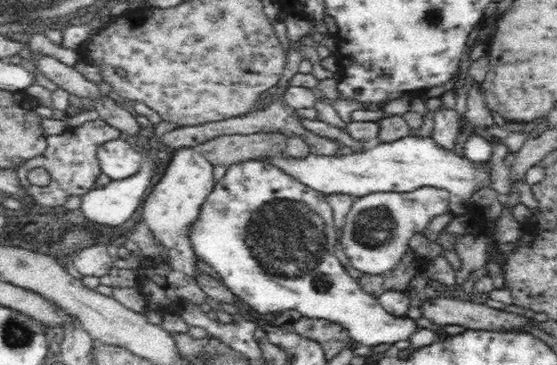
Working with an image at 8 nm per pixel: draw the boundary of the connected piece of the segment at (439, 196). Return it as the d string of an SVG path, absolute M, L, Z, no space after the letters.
M428 186L414 193L371 193L355 199L340 238L343 253L363 275L380 276L394 270L411 251L409 239L425 230L434 217L450 212L450 204L447 190Z

